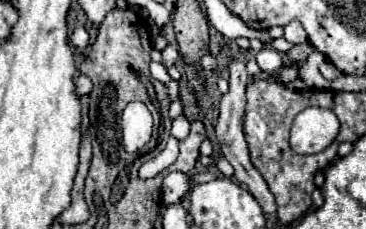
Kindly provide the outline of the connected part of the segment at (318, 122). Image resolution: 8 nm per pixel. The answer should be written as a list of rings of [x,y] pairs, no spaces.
[[[302,110],[290,130],[290,146],[296,154],[318,154],[326,150],[338,134],[338,118],[330,110]]]

